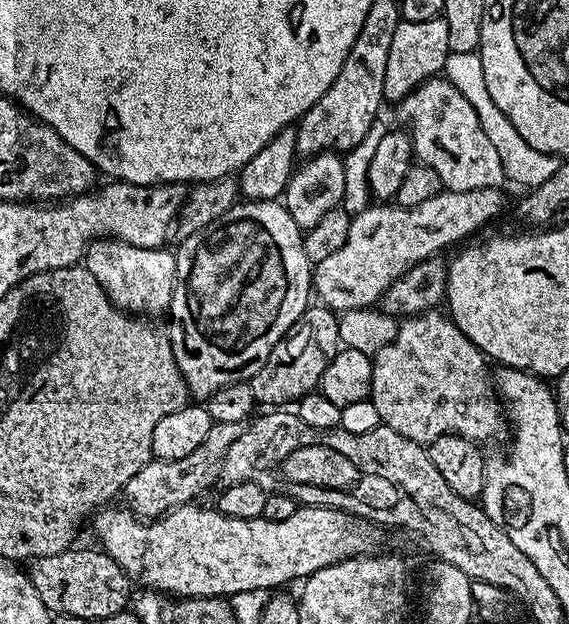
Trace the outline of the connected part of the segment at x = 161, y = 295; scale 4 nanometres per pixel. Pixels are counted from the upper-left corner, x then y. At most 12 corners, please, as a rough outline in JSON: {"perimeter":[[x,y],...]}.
{"perimeter":[[97,239],[82,264],[132,315],[172,303],[176,254]]}

